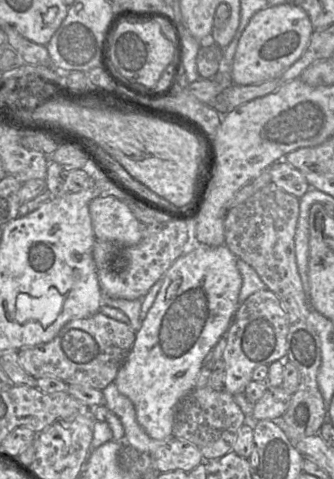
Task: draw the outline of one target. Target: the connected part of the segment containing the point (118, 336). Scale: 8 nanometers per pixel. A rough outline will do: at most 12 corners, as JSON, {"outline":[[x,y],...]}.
{"outline":[[100,311],[18,350],[35,379],[103,390],[136,339]]}

